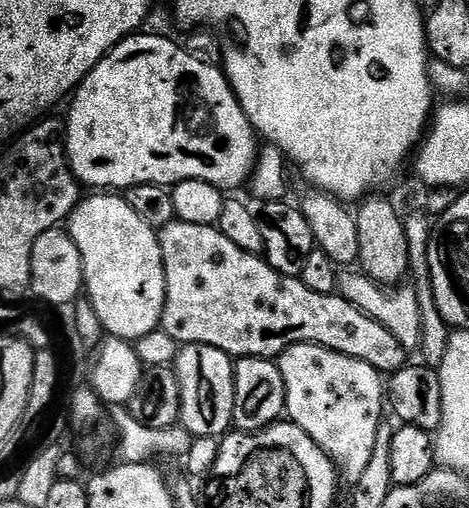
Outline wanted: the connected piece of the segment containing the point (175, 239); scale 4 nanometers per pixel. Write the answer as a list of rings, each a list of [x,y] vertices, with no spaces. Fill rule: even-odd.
[[[175,222],[158,232],[158,241],[166,275],[166,305],[160,328],[172,334],[179,346],[216,346],[232,358],[277,358],[293,344],[319,344],[360,362],[368,362],[368,366],[383,374],[396,373],[408,364],[408,351],[380,322],[374,321],[342,296],[316,294],[316,290],[308,290],[299,277],[280,274],[261,255],[245,252],[236,246],[236,242],[228,242],[217,227]]]

